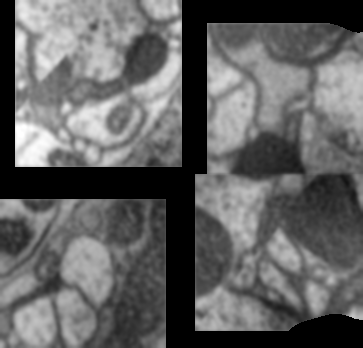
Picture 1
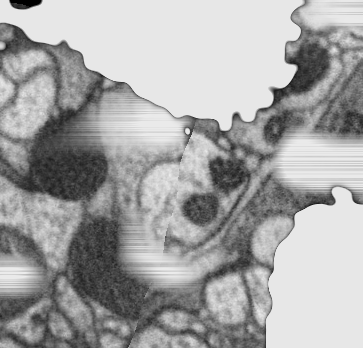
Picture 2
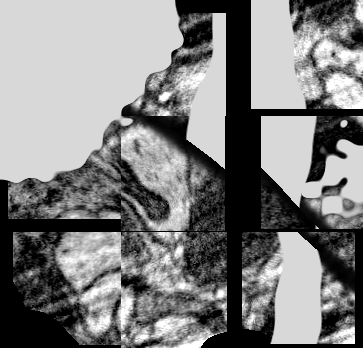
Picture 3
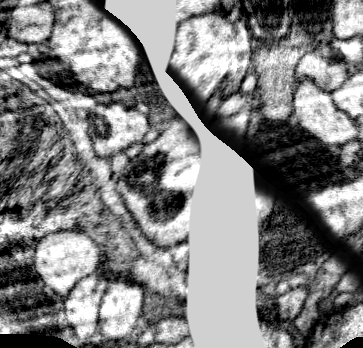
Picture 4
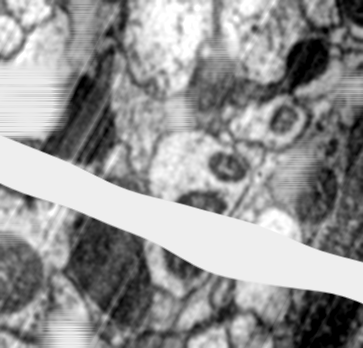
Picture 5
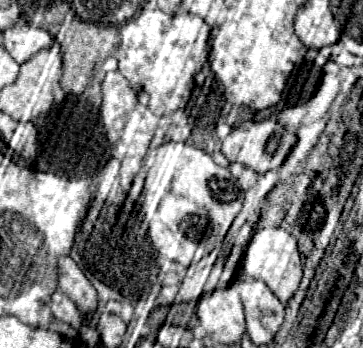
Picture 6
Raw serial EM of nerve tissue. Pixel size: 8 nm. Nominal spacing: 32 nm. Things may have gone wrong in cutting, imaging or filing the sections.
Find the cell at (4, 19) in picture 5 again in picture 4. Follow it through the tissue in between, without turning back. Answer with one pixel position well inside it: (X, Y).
(352, 99)

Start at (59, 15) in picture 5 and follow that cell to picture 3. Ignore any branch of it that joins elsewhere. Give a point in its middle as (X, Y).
(351, 101)

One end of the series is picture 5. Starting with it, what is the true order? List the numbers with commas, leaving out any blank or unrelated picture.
5, 1, 6, 2, 4, 3

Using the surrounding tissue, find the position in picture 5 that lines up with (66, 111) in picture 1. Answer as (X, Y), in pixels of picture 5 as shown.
(228, 115)

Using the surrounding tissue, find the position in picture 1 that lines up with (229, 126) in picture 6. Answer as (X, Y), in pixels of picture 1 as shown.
(73, 102)

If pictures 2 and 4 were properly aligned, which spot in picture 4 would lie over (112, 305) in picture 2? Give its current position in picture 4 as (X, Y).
(299, 261)

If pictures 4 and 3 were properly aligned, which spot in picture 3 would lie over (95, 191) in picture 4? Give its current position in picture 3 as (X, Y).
(99, 171)

